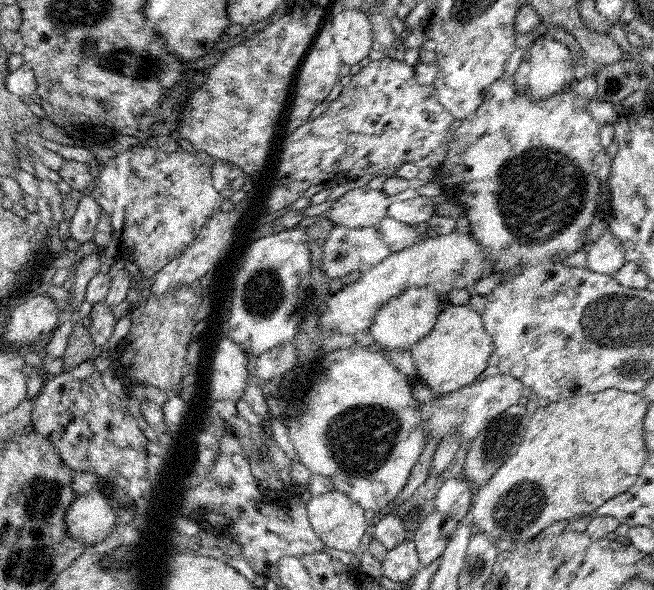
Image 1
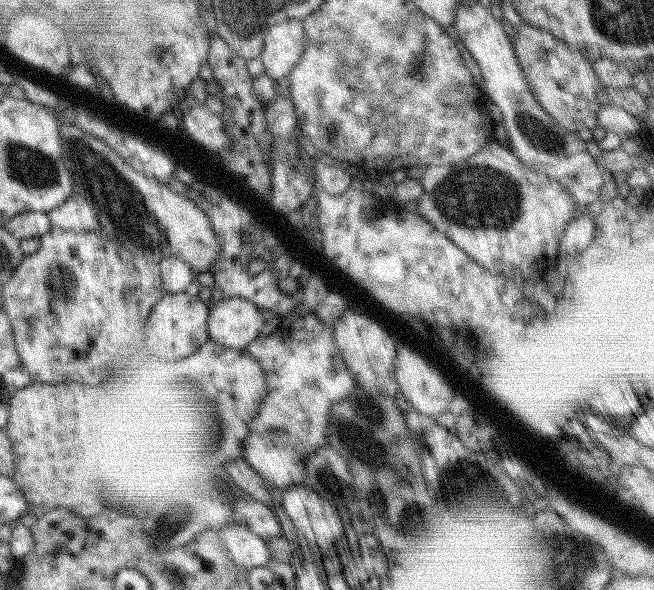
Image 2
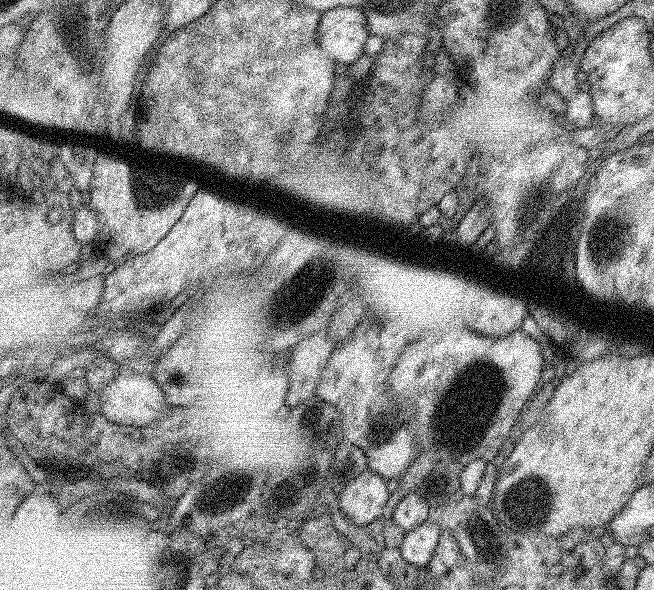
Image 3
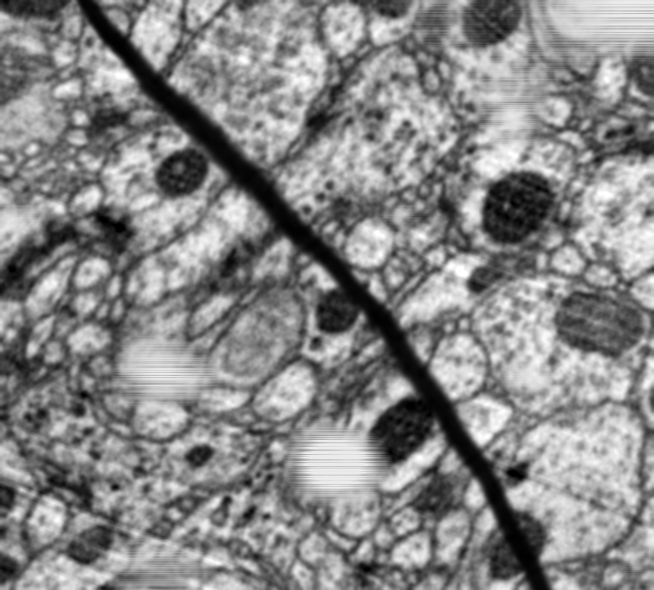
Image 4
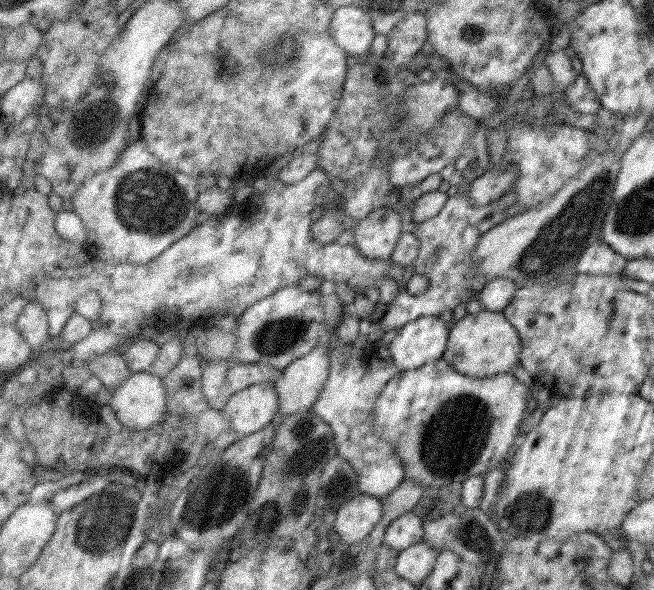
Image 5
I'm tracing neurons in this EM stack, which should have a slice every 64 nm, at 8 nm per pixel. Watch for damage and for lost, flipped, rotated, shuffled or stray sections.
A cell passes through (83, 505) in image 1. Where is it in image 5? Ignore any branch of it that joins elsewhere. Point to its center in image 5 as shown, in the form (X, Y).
(24, 537)

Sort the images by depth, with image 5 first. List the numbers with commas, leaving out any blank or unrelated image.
5, 2, 3, 4, 1

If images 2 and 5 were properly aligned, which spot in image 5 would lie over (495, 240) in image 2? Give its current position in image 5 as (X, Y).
(134, 239)

